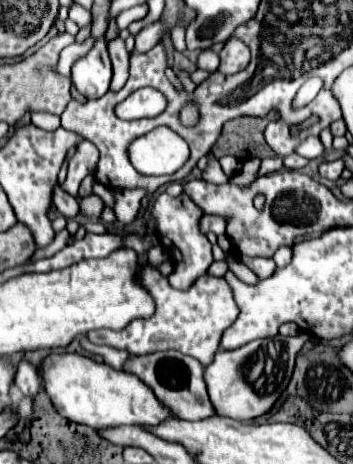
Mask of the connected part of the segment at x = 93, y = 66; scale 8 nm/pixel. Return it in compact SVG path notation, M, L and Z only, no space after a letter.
M98 37L94 49L78 59L72 67L72 83L86 99L100 99L108 93L112 79L112 63L106 51L106 41Z

